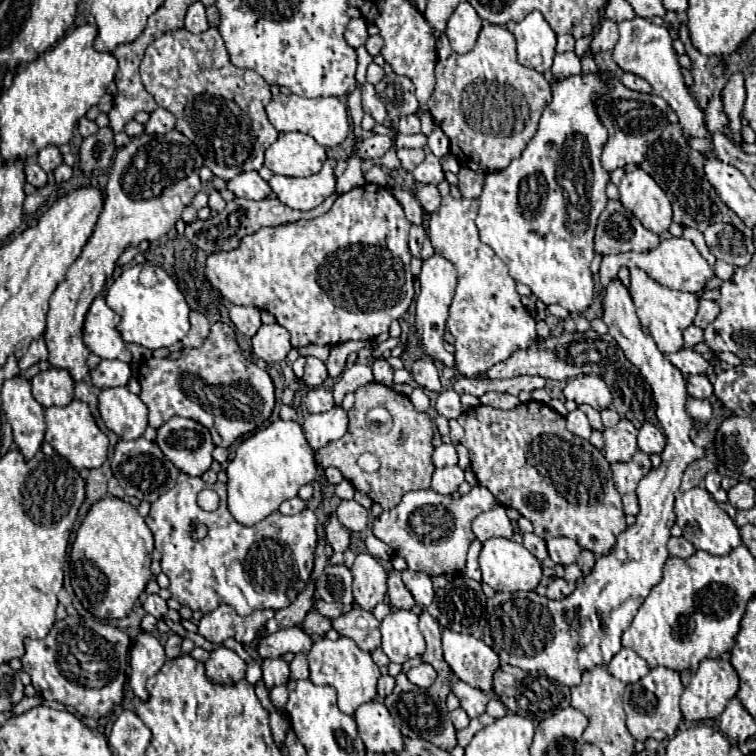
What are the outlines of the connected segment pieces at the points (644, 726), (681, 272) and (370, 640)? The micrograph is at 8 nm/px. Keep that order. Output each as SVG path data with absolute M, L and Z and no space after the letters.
M655 667L637 683L627 685L623 695L623 705L627 715L627 729L633 735L633 739L635 741L645 741L645 739L663 741L673 737L683 719L679 709L681 693L683 693L683 685L681 685L679 673L669 667Z
M671 237L671 239L665 239L661 241L655 249L651 251L645 251L645 253L635 253L635 251L629 251L629 253L617 253L617 255L605 255L603 261L601 261L601 269L599 269L599 281L603 285L603 291L601 291L601 303L605 301L605 289L611 281L617 279L617 273L621 267L637 267L637 269L643 269L651 279L655 279L657 283L669 287L669 289L677 289L677 291L687 291L687 293L699 293L703 291L707 279L713 277L713 269L709 267L709 263L701 257L701 253L695 249L695 245L689 241L689 239L683 239L683 237Z
M353 607L351 611L339 615L331 621L331 625L339 635L353 639L363 651L373 653L381 645L379 621L373 617L373 613L367 613L359 607Z

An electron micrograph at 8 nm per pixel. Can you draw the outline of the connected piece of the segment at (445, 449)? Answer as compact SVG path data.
M453 443L449 445L439 445L433 453L433 463L435 467L445 467L445 465L457 465L457 449Z

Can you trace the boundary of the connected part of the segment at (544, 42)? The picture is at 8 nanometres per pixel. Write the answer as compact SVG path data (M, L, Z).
M531 11L523 21L515 23L513 35L517 39L517 61L539 73L551 69L555 57L555 33L539 11Z

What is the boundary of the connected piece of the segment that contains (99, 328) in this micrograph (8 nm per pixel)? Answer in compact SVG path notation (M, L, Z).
M99 295L85 317L85 327L83 327L83 343L89 347L91 353L99 355L101 359L121 359L125 363L135 363L137 359L131 355L127 349L125 341L119 337L115 325L119 323L119 315L113 313L105 297Z

